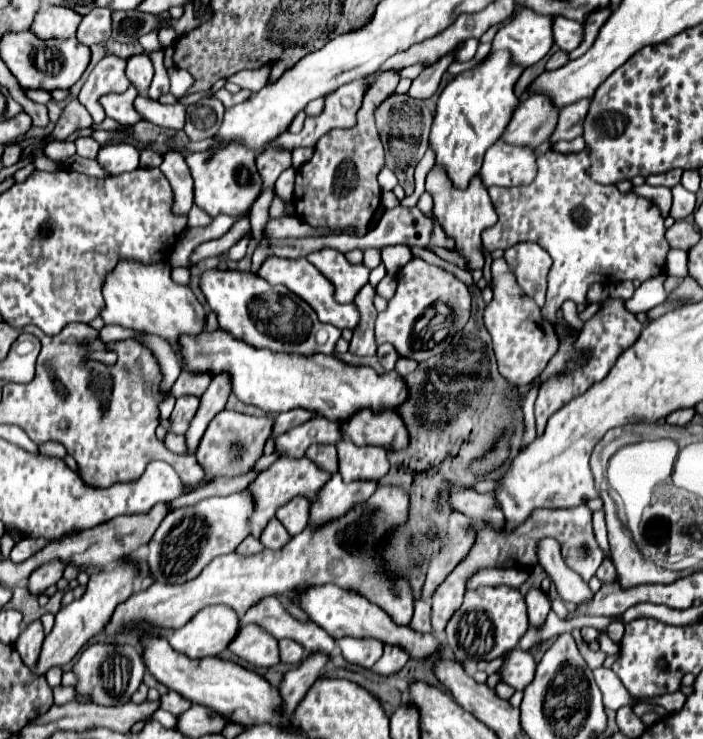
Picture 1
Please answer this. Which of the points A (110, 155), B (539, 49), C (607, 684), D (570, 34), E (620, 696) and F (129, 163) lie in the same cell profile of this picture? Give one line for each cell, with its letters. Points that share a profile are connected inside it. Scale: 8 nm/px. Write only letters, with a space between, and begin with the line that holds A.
A F
B
C E
D

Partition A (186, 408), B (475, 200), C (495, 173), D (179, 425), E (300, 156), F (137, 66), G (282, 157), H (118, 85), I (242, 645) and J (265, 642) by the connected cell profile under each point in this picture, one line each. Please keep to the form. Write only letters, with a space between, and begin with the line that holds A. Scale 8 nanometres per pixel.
A D
B
C
E
F
G
H
I J

